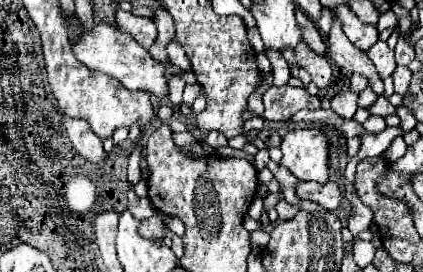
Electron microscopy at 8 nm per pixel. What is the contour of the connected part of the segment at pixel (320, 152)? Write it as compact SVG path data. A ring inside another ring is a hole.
M292 129L282 137L280 167L286 167L298 181L328 181L328 137L318 129Z

